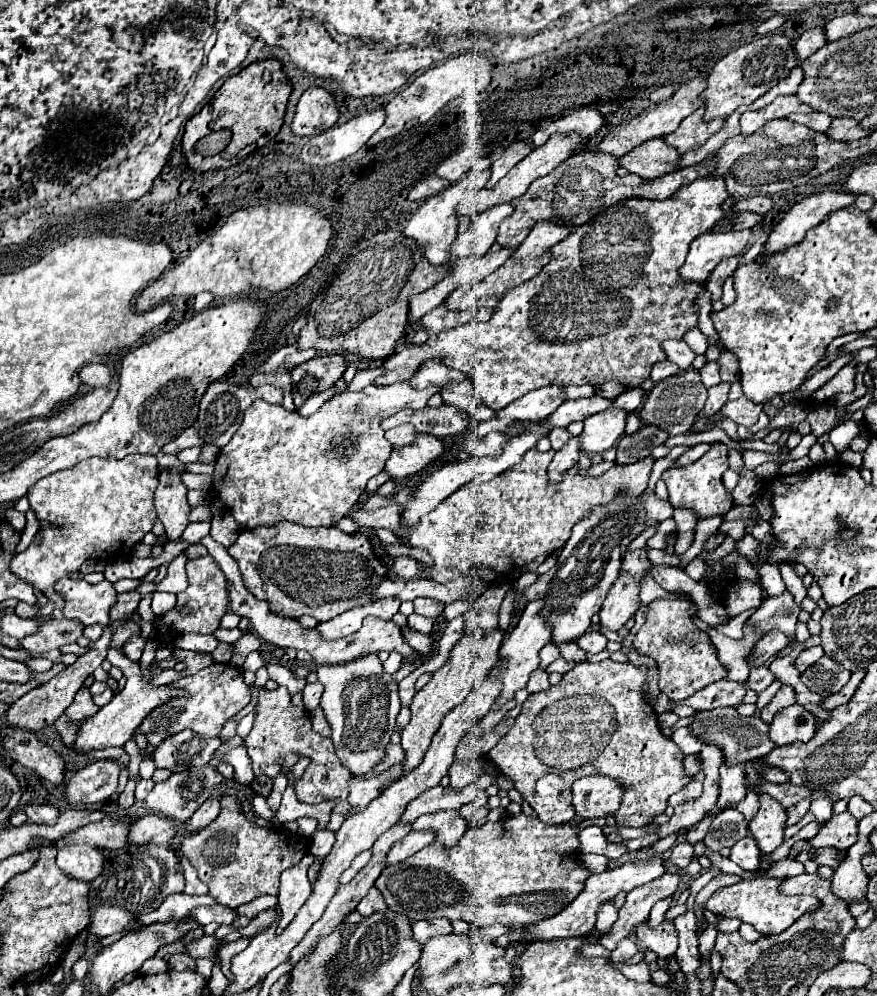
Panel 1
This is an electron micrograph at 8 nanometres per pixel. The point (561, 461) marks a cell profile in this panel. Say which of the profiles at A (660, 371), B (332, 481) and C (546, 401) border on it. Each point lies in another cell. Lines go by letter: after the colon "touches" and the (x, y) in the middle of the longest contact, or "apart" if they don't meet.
A: apart
B: apart
C: apart

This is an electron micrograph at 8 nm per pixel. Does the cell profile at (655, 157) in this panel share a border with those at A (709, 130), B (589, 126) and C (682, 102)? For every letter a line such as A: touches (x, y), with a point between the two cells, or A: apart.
A: touches (669, 144)
B: apart
C: touches (640, 144)

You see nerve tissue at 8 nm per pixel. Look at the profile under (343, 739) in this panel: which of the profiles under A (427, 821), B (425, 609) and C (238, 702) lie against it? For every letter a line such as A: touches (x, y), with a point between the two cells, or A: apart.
A: apart
B: apart
C: apart

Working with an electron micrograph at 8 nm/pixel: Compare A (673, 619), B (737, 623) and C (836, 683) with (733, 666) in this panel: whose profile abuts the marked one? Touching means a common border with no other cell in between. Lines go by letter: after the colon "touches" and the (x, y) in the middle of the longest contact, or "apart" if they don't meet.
A: touches (711, 643)
B: touches (729, 636)
C: apart

